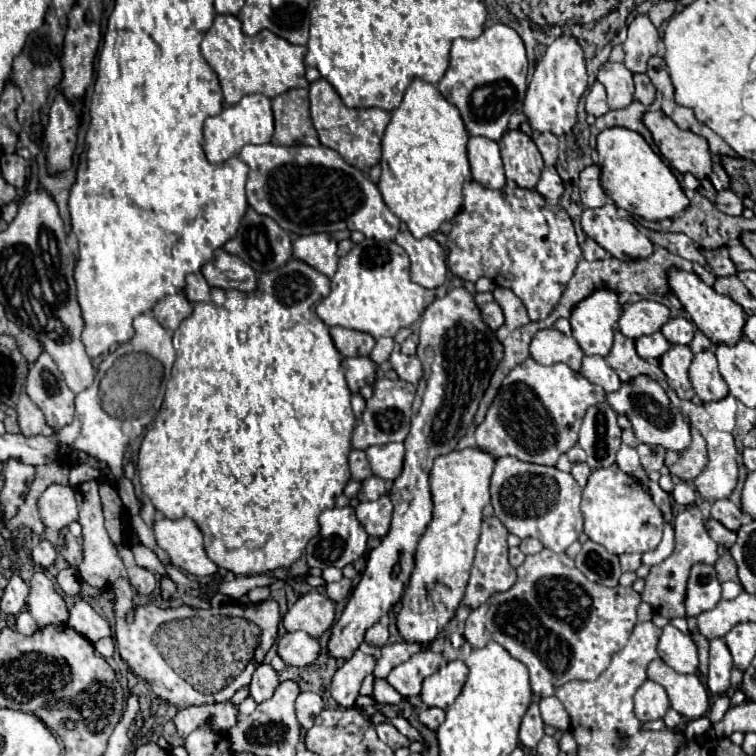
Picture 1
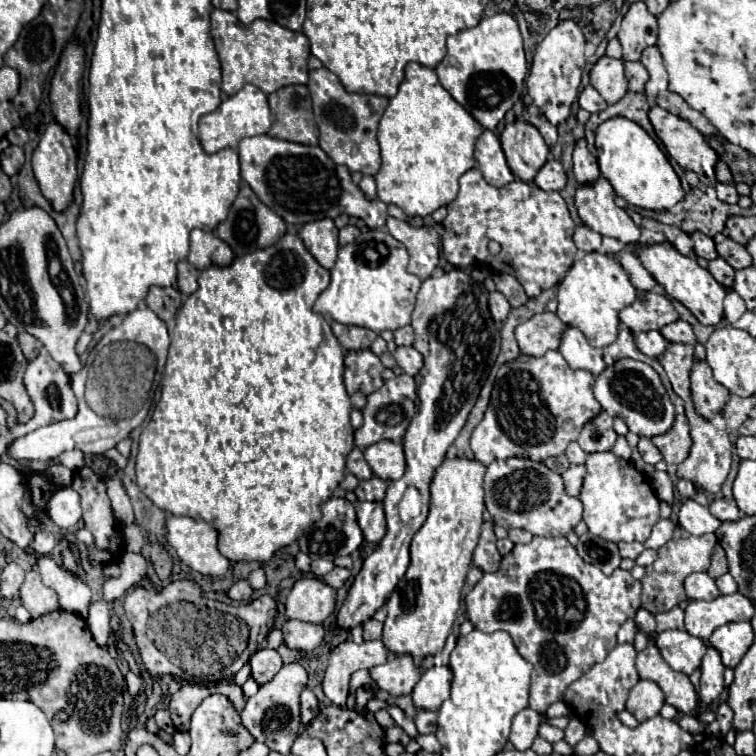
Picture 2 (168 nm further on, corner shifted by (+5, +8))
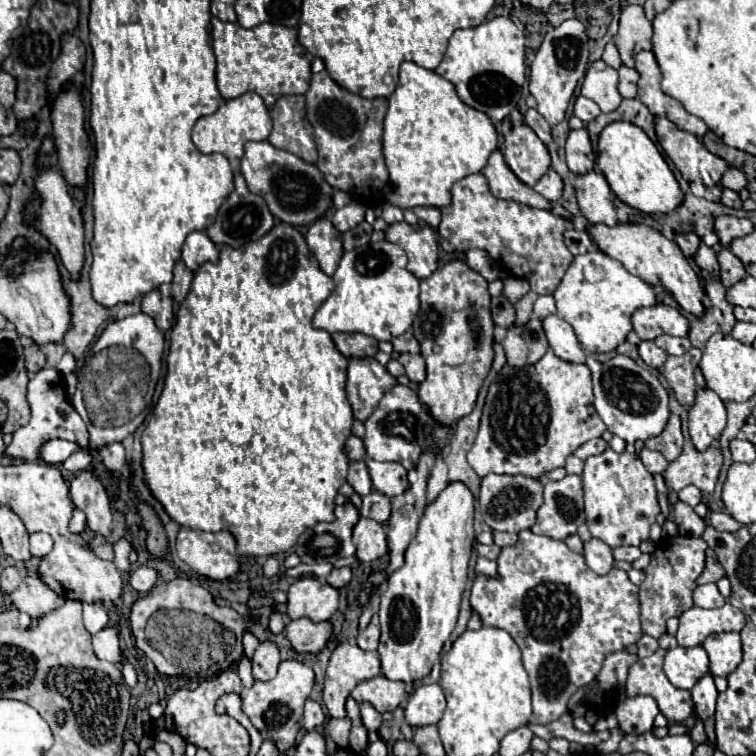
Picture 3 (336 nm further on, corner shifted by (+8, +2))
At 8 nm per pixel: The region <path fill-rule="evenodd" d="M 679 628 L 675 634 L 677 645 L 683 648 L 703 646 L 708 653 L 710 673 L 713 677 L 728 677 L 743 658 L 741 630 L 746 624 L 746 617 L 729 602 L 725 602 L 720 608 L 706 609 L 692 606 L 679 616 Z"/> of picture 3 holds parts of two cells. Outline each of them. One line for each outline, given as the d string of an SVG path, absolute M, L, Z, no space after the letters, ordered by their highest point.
M729 602L720 608L706 609L692 606L679 616L679 628L675 634L677 645L683 648L700 646L704 639L721 632L741 632L746 617Z
M739 632L712 634L704 639L701 646L708 653L710 673L713 677L728 677L743 658Z

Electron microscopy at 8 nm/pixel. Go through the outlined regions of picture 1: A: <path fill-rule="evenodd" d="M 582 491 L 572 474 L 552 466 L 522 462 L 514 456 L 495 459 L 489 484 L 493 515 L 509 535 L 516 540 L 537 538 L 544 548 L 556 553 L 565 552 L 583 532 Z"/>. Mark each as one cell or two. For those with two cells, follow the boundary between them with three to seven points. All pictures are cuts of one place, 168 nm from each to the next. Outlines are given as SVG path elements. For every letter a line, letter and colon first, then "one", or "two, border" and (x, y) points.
A: one

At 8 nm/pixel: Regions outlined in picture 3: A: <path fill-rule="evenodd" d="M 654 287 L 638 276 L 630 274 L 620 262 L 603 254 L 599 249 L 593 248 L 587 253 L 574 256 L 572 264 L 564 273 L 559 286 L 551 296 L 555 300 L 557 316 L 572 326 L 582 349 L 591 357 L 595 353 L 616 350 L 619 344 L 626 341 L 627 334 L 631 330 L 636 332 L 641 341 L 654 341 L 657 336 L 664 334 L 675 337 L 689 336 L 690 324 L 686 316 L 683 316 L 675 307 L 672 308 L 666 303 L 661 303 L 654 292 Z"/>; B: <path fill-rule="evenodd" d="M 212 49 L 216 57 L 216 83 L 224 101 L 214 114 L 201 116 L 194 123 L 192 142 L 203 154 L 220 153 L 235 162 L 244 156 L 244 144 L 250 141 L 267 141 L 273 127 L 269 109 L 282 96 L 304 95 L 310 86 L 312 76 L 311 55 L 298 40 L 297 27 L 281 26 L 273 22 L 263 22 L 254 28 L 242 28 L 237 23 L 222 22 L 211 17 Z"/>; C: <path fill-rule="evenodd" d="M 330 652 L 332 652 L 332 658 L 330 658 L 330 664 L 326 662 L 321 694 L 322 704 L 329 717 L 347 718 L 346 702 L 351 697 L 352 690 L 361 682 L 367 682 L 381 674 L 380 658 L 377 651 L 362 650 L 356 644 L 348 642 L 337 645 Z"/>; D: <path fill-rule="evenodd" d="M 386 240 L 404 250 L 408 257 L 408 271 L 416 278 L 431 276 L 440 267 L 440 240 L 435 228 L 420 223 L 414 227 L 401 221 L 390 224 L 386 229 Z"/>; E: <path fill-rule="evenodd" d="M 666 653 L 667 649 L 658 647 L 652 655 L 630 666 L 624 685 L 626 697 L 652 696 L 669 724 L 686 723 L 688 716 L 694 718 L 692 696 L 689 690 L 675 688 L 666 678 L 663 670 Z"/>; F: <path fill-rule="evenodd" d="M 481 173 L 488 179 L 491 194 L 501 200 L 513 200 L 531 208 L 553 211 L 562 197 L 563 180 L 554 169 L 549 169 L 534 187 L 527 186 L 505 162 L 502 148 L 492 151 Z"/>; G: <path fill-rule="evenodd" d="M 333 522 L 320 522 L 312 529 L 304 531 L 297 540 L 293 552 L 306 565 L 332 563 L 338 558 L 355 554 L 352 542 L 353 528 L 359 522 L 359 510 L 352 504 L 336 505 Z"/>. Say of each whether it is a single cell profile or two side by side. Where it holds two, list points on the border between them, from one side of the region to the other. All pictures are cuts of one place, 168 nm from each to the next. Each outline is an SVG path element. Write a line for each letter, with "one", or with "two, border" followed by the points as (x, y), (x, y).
A: two, border (660, 302), (640, 307), (630, 319), (633, 329)
B: two, border (224, 100), (236, 97), (248, 90), (253, 90), (261, 97), (268, 109)
C: one
D: one
E: one
F: two, border (533, 187), (535, 191), (556, 204)
G: one

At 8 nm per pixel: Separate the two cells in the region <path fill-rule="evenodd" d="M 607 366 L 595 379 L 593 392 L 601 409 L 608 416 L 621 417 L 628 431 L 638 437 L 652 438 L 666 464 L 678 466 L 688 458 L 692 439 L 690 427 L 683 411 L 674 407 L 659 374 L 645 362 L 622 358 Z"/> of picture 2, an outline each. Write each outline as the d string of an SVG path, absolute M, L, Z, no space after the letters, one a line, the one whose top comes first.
M622 358L607 366L595 379L593 392L601 409L608 416L621 417L627 424L628 431L638 437L653 438L666 434L675 423L678 408L674 407L659 374L645 362Z
M678 411L671 430L660 436L653 436L652 442L661 452L666 464L678 466L684 462L692 445L690 427L684 412Z

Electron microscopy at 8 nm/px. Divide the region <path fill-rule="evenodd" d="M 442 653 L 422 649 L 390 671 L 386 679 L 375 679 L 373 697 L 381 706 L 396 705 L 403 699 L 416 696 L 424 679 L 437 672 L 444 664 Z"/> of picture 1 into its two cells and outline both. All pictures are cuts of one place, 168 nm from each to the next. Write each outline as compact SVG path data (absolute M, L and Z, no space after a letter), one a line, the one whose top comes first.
M430 648L422 649L390 671L386 679L388 684L402 696L402 699L416 696L422 689L424 679L437 672L444 664L442 653Z
M375 679L373 697L381 706L396 705L403 700L402 696L385 679Z

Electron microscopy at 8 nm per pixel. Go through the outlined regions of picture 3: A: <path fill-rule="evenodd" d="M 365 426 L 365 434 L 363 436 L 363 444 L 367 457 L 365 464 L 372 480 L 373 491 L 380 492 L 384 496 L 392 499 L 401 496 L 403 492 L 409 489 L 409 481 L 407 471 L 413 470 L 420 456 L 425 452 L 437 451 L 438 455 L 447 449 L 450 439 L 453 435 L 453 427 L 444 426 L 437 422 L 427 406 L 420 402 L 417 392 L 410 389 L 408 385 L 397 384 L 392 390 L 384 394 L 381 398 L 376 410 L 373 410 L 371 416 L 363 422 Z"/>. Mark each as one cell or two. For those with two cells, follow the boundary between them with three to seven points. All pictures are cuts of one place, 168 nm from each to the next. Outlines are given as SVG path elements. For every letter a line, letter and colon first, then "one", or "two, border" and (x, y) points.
A: two, border (367, 457), (398, 461), (407, 470)

